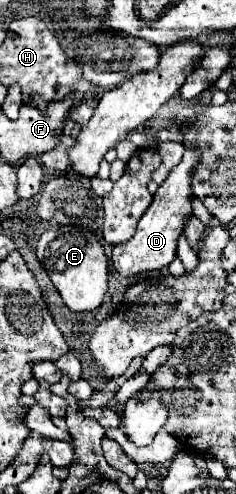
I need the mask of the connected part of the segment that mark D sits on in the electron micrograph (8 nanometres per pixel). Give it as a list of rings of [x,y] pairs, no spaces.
[[[185,151],[181,163],[177,167],[173,167],[173,171],[165,179],[165,183],[157,189],[151,207],[145,211],[145,215],[141,217],[141,221],[137,225],[135,235],[129,241],[113,247],[113,265],[123,277],[131,277],[131,275],[137,275],[143,271],[161,269],[175,259],[177,237],[183,231],[185,217],[191,215],[191,201],[189,201],[193,197],[191,171],[195,169],[197,161],[199,161],[199,153]]]

